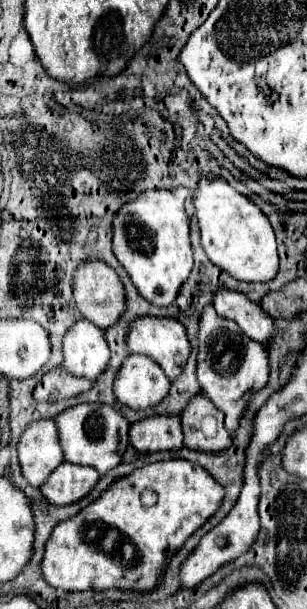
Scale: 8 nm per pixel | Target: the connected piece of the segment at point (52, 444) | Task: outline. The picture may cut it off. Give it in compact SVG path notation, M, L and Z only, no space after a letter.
M38 420L28 424L18 444L22 474L32 486L42 486L56 466L64 464L60 450L60 434L56 434L54 420Z

